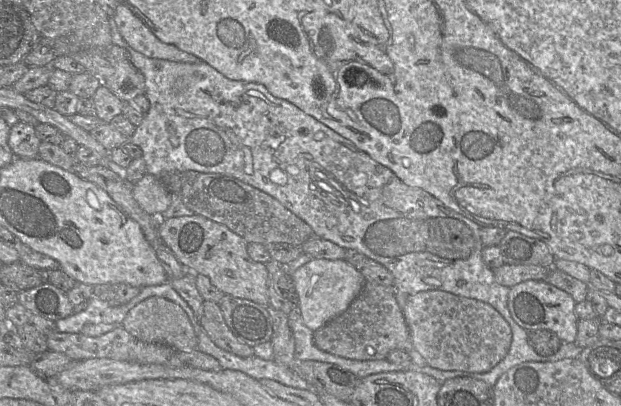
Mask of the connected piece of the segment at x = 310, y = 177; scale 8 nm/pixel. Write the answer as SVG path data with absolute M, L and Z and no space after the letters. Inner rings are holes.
M109 18L109 24L111 29L112 44L120 46L125 50L127 50L127 52L131 56L133 65L143 74L145 78L145 95L149 99L150 108L148 112L145 114L141 124L139 124L139 126L136 127L133 135L129 138L129 141L141 148L143 152L142 156L146 162L147 173L152 174L154 176L159 176L160 174L164 174L172 171L198 171L203 173L222 174L222 175L234 177L246 184L249 184L269 194L270 196L278 200L284 207L286 207L296 216L298 216L303 221L305 221L312 228L315 237L329 240L337 244L338 246L343 247L346 250L350 249L350 250L358 251L364 254L367 258L373 259L381 263L392 273L394 277L393 288L395 290L395 293L404 293L406 295L413 295L421 291L442 290L442 291L453 293L455 295L477 299L485 303L488 303L492 307L494 307L507 321L507 323L509 324L512 330L512 343L511 343L509 352L490 371L483 372L483 373L472 373L472 372L465 372L465 371L444 371L437 368L433 368L429 365L426 365L424 367L419 367L413 364L411 360L404 363L396 364L396 363L390 362L386 358L379 359L379 360L354 360L354 359L346 359L343 357L335 356L330 353L324 352L319 348L317 348L316 345L314 344L314 339L313 339L314 331L312 331L305 325L299 306L295 306L288 316L289 316L289 325L292 330L294 341L295 341L296 363L304 362L304 361L319 361L324 363L331 363L352 372L360 379L367 377L369 375L373 375L381 372L419 371L434 377L441 383L445 382L447 379L465 376L465 377L482 380L487 384L489 384L490 386L494 386L503 373L505 373L510 368L518 364L528 362L528 361L555 362L555 361L562 360L564 358L577 358L579 354L582 352L583 348L581 348L577 344L564 343L564 342L562 342L560 349L555 354L550 356L541 356L533 349L533 347L529 344L529 341L528 341L528 331L522 328L520 325L518 325L510 314L510 311L508 308L508 295L509 295L510 288L496 282L494 271L488 266L486 266L486 264L482 259L482 251L484 246L481 240L480 225L470 220L469 218L448 208L440 200L438 200L436 197L434 197L427 191L421 188L410 187L406 185L389 168L373 160L368 154L358 149L351 141L341 136L340 134L338 134L337 132L335 132L334 130L332 130L331 128L323 124L322 122L318 121L311 115L308 115L307 113L299 109L291 102L285 99L273 96L263 84L229 79L204 61L199 63L186 63L186 62L147 57L135 51L126 43L126 41L121 36L113 18Z

